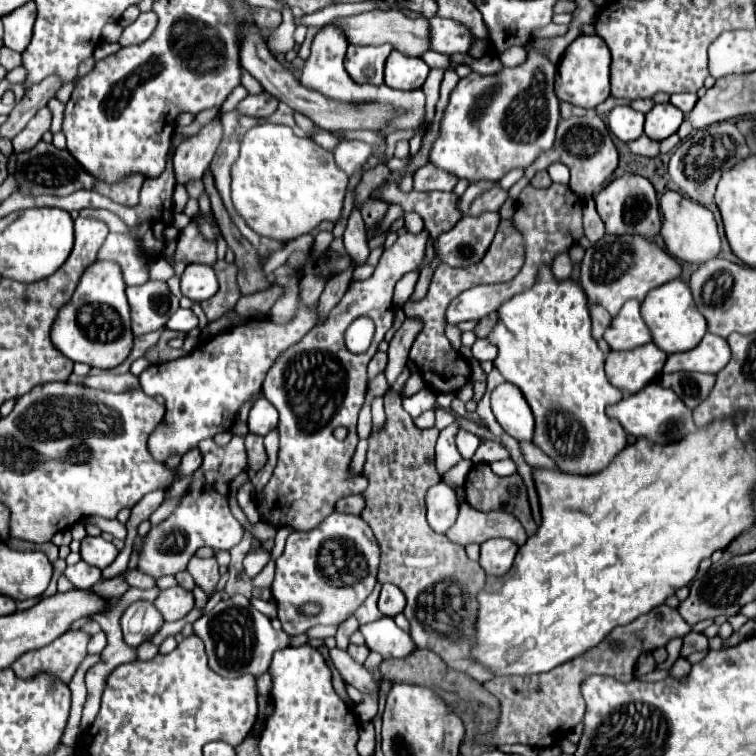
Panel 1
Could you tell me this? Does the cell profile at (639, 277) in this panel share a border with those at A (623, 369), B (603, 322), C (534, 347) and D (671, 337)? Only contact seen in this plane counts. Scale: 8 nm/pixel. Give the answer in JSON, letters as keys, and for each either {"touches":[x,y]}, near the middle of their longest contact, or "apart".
{"A":"apart","B":{"touches":[602,308]},"C":{"touches":[584,292]},"D":{"touches":[659,285]}}

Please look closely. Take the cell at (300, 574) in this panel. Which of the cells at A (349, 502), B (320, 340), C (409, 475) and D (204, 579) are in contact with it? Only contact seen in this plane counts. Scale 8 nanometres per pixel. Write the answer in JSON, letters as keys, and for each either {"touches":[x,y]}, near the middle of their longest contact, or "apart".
{"A":{"touches":[346,513]},"B":{"touches":[313,527]},"C":{"touches":[376,543]},"D":"apart"}

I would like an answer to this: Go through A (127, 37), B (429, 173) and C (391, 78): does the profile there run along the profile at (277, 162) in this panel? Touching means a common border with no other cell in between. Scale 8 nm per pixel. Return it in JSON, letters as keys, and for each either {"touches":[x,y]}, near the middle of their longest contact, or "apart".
{"A":"apart","B":"apart","C":"apart"}

